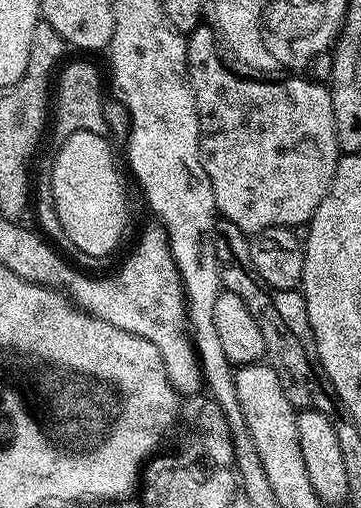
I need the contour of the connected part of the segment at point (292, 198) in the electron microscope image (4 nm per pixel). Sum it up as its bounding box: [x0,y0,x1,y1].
[186,23,342,235]

